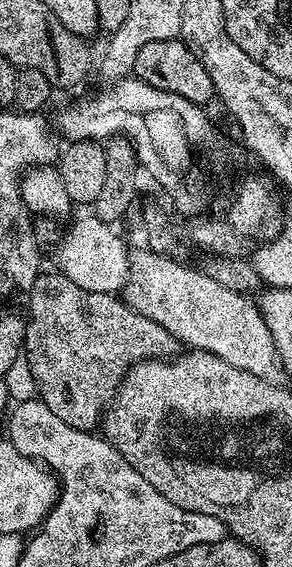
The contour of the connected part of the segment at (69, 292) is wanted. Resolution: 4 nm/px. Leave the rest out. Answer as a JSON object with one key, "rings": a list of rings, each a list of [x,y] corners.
{"rings":[[[60,273],[39,274],[38,280],[28,292],[30,298],[30,317],[25,320],[24,358],[32,369],[32,377],[38,386],[37,398],[42,400],[64,425],[72,425],[81,431],[93,432],[101,424],[103,415],[109,407],[122,378],[130,368],[145,359],[165,359],[179,354],[180,344],[168,329],[156,325],[152,317],[136,313],[118,295],[108,293],[88,293],[80,285],[72,285]]]}

